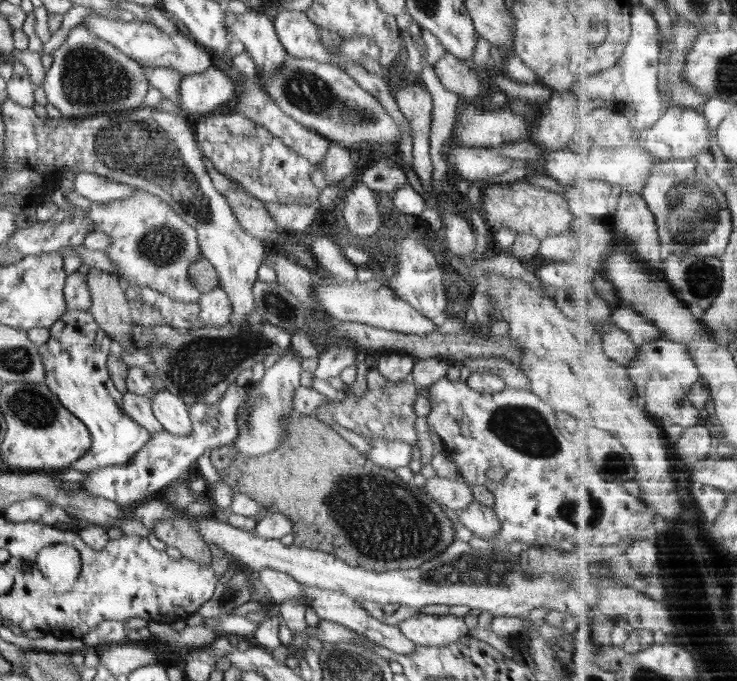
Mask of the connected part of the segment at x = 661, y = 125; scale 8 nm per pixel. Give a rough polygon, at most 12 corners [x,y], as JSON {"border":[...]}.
{"border":[[672,106],[635,144],[662,159],[712,148],[708,118]]}

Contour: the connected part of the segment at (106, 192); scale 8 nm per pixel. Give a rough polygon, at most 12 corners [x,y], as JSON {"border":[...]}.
{"border":[[76,171],[74,188],[92,203],[132,198],[136,189]]}

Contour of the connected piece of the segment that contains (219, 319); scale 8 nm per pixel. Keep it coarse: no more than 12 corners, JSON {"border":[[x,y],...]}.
{"border":[[219,286],[198,298],[208,327],[230,322],[231,300]]}

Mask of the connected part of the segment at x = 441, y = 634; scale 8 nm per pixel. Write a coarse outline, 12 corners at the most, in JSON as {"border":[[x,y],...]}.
{"border":[[419,613],[398,623],[417,646],[468,634],[464,617]]}

